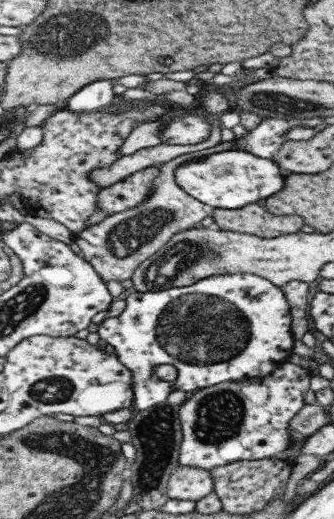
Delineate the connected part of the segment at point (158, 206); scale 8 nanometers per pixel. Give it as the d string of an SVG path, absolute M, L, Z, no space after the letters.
M232 140L220 142L207 149L183 153L161 164L158 167L158 175L152 181L152 189L148 197L138 207L124 209L114 215L106 216L100 222L76 233L74 242L79 247L79 255L82 255L82 259L88 262L104 283L110 280L130 279L136 267L148 256L158 251L170 239L170 236L194 228L204 217L210 215L209 207L200 201L194 201L194 197L186 195L186 192L174 183L174 169L185 161L200 159L224 150L234 150L234 146L236 145Z

